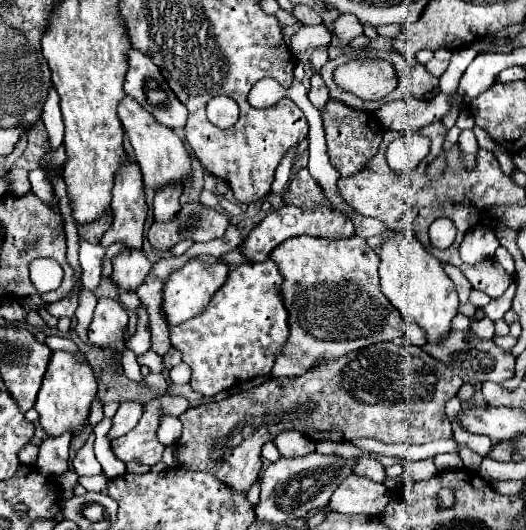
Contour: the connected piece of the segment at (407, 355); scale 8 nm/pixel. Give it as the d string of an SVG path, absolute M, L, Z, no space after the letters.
M393 342L371 344L367 348L349 352L347 356L329 360L323 366L311 368L303 376L273 378L227 400L205 402L197 408L189 408L179 416L183 434L179 444L175 444L177 464L191 471L207 470L235 492L249 492L259 478L261 446L287 430L301 432L315 442L341 442L365 436L387 444L425 444L439 438L451 438L445 404L459 392L461 384L463 380L455 376L449 366L437 362L417 346L399 346Z

